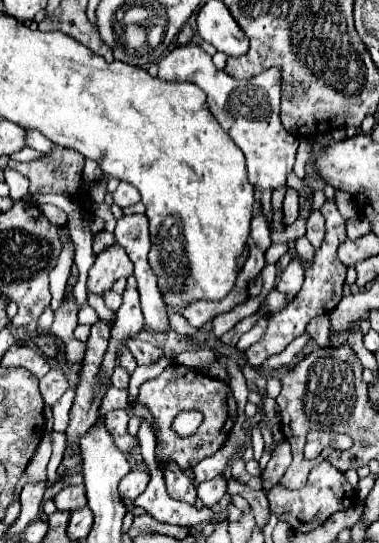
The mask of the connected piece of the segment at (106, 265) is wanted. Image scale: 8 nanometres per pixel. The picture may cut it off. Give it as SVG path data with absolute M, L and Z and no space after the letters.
M113 244L105 248L101 254L97 254L97 260L89 270L87 290L97 292L101 296L101 292L109 290L115 280L129 278L131 274L133 266L131 260L127 258L127 252L119 244Z

